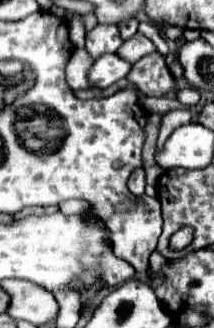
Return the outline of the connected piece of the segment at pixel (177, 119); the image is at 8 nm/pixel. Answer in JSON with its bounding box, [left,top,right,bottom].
[156,109,191,152]

